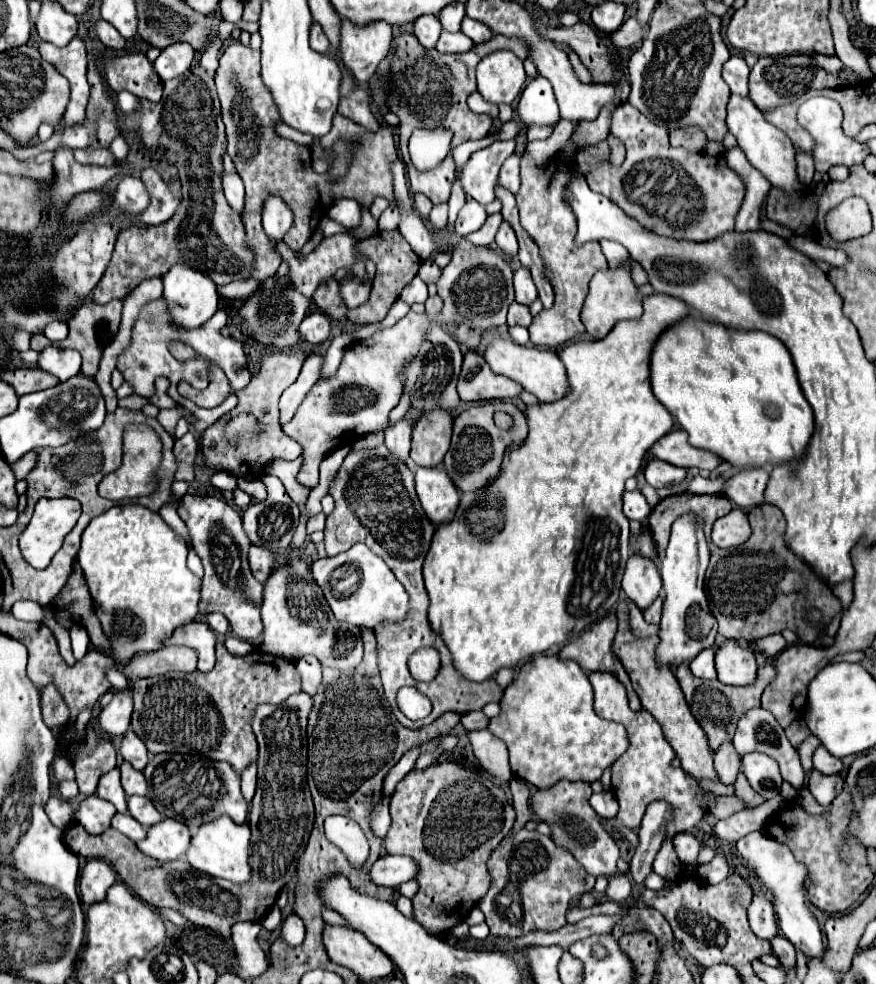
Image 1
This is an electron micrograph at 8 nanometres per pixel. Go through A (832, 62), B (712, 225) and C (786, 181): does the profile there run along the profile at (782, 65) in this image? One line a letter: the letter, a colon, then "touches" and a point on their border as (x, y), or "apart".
A: touches (824, 67)
B: apart
C: touches (755, 104)

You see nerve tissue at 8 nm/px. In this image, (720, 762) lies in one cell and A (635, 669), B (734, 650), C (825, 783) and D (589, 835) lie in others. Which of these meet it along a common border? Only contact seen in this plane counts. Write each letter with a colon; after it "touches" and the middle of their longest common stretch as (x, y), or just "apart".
A: touches (714, 768)
B: apart
C: apart
D: apart

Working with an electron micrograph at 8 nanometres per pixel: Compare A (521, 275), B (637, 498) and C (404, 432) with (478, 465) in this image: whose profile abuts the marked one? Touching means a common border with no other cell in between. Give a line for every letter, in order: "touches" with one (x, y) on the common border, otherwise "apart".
A: apart
B: apart
C: apart

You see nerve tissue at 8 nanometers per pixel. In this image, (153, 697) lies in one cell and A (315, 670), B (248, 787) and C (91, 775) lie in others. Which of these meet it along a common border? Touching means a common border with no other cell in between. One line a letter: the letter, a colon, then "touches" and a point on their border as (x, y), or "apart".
A: touches (298, 675)
B: touches (247, 766)
C: apart

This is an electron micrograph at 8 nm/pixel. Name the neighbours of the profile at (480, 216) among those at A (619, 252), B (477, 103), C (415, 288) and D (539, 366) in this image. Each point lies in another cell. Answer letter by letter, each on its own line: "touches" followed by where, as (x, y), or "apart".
A: apart
B: apart
C: apart
D: apart

